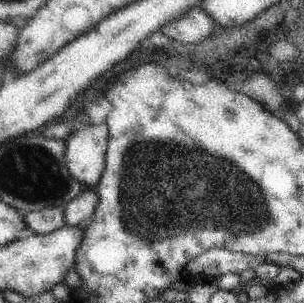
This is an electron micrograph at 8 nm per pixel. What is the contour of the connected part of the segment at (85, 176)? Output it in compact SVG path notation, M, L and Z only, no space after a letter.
M87 125L71 132L65 142L66 169L83 187L97 188L106 166L109 132L107 125Z

